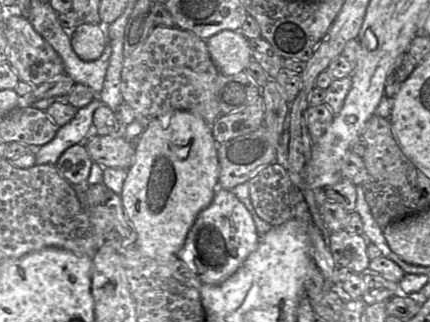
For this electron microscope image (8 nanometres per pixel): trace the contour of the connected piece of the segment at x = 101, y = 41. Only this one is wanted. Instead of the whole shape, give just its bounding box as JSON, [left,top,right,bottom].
[69,23,109,62]

